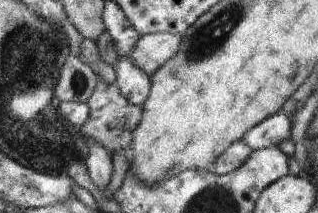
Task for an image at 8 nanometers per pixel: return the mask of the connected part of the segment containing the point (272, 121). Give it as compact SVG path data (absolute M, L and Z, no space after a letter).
M278 112L247 131L242 141L254 151L278 147L280 143L284 143L291 137L291 125L291 116Z

